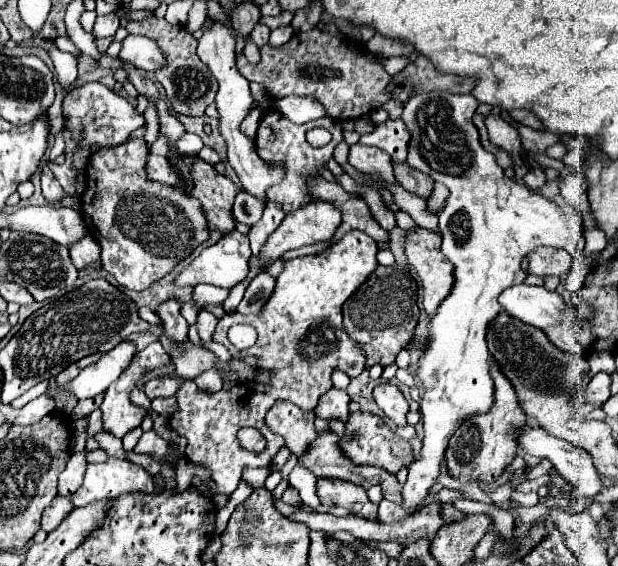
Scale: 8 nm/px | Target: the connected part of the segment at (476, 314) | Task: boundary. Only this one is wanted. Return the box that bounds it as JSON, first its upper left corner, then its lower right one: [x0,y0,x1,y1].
[377,92,583,524]

